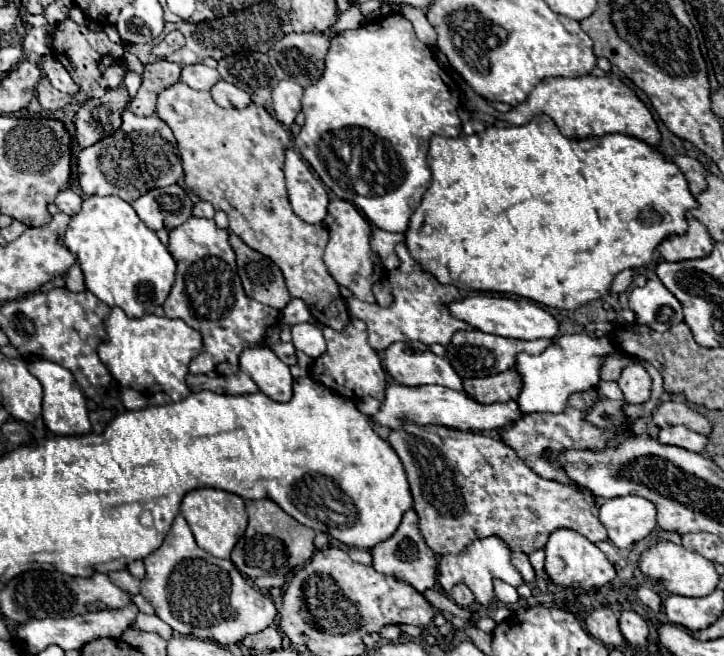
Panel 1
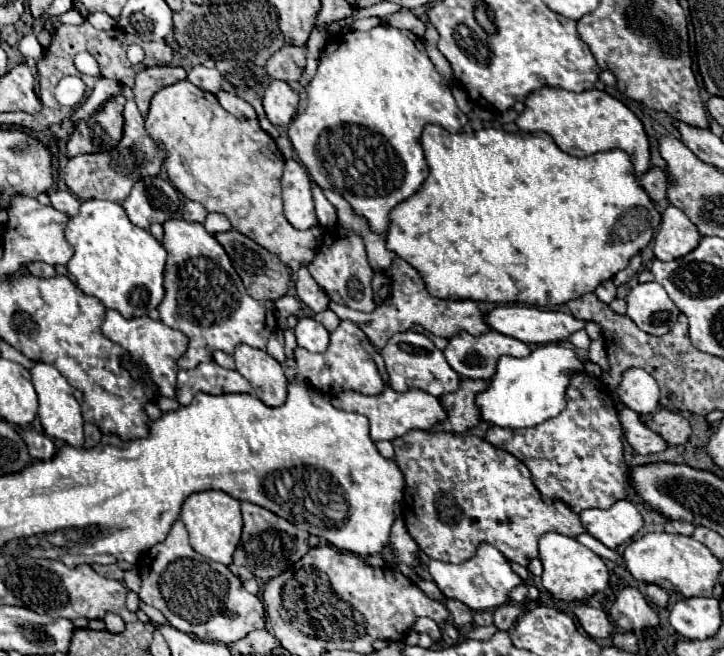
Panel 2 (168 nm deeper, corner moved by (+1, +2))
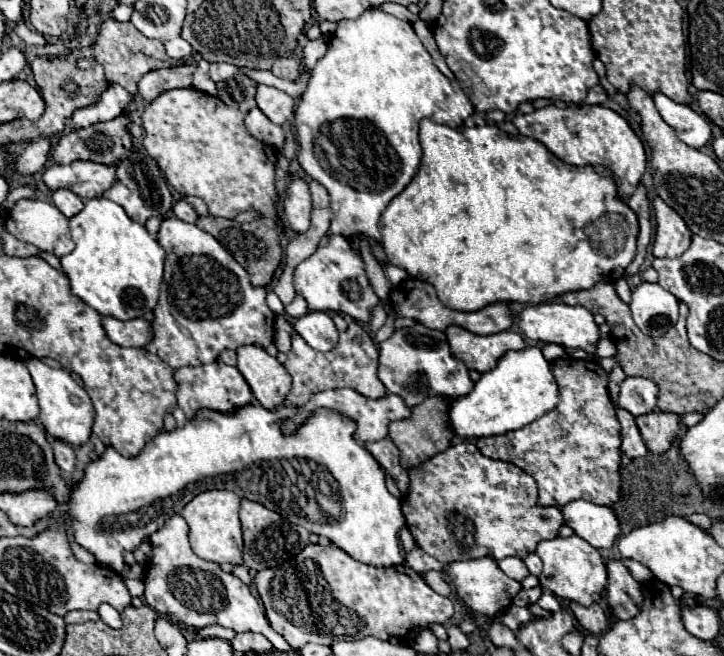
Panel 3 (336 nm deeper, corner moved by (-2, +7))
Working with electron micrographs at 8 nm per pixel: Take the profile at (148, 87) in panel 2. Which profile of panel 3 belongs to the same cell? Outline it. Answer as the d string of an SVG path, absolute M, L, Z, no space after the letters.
M178 65L170 69L150 71L138 81L138 93L144 101L152 101L164 91L178 89L178 87L190 87L194 71L196 71L196 65Z

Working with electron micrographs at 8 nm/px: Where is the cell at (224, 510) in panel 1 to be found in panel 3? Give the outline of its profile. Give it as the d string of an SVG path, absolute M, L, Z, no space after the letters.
M204 491L196 495L184 509L182 517L190 527L190 545L200 559L212 563L242 563L242 529L240 529L240 497L232 491Z

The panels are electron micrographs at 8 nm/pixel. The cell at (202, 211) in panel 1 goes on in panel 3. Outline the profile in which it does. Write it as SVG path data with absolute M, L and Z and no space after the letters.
M176 201L172 211L174 211L174 217L178 217L180 221L186 221L186 223L196 223L196 219L198 219L196 211L186 201Z

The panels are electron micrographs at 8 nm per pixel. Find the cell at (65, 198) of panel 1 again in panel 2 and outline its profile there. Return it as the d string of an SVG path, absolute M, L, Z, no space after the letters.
M55 190L49 194L51 196L51 206L67 216L75 216L79 212L79 198L71 194L69 190Z

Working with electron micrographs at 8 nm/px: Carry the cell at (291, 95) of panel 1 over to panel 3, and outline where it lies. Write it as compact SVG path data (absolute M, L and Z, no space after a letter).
M258 85L256 105L276 125L286 125L294 117L294 99L268 85Z

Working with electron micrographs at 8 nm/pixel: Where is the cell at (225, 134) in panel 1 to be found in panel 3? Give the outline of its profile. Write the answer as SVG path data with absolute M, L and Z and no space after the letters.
M194 87L172 89L156 97L146 105L142 113L144 139L142 145L150 157L156 159L166 181L182 195L196 195L206 205L210 215L234 219L238 213L256 209L264 217L278 217L276 213L276 187L274 187L274 163L276 151L246 133L244 115L238 109L228 107L218 97L210 97Z

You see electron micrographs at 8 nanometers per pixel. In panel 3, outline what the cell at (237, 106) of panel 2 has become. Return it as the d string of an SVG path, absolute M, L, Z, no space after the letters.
M258 107L248 111L248 115L246 115L246 129L260 143L266 143L266 145L274 147L276 151L282 151L282 145L284 145L284 139L286 139L284 137L284 129L274 125Z

